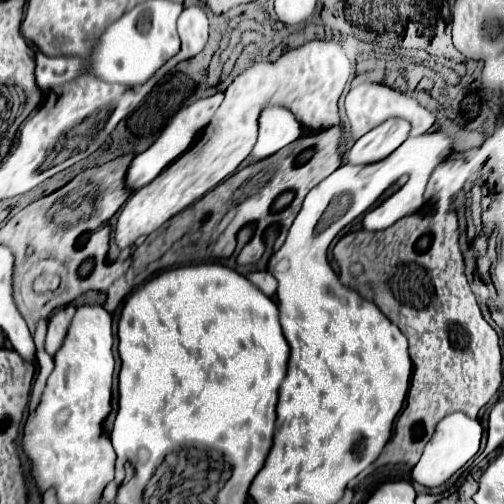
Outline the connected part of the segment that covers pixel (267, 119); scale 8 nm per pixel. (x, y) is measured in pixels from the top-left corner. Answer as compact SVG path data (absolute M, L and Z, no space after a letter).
M268 107L260 115L260 135L250 153L252 159L264 159L300 137L300 123L282 107Z

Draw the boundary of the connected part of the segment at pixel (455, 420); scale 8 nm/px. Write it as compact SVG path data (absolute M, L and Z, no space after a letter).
M452 413L446 415L438 427L434 437L428 441L420 461L416 463L414 471L412 471L412 479L424 487L440 487L442 483L446 483L462 465L466 465L470 461L470 457L474 457L480 449L480 439L482 439L482 425L476 419L466 417L464 413Z

